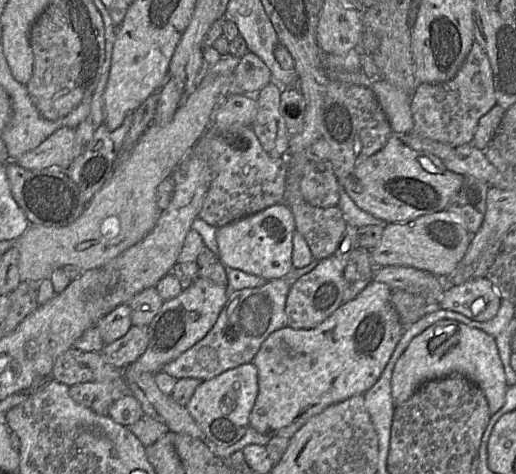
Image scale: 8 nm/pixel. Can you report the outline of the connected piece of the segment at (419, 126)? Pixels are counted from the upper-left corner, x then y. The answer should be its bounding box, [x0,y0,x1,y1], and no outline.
[409,42,495,148]

